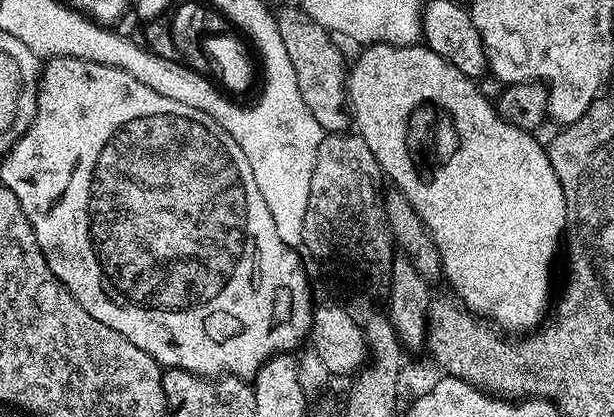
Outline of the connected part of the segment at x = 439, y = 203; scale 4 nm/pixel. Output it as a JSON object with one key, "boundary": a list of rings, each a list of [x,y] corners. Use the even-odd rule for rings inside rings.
{"boundary":[[[378,44],[369,45],[361,52],[364,53],[356,61],[351,61],[346,85],[348,106],[355,131],[364,139],[366,146],[370,146],[381,173],[387,179],[389,176],[396,183],[393,185],[408,199],[417,218],[423,222],[424,229],[436,247],[436,255],[440,257],[440,272],[452,287],[451,295],[473,317],[489,316],[494,323],[501,324],[506,331],[516,332],[508,334],[520,334],[525,330],[535,329],[545,319],[550,308],[548,295],[552,292],[552,263],[556,260],[556,251],[559,248],[561,251],[562,237],[568,227],[566,194],[562,194],[562,182],[558,182],[558,174],[554,174],[554,166],[550,166],[547,147],[543,143],[539,144],[533,133],[502,119],[496,112],[495,103],[491,99],[487,100],[476,89],[477,81],[473,77],[462,74],[462,70],[455,68],[446,58],[434,54],[427,46],[397,48]]]}

